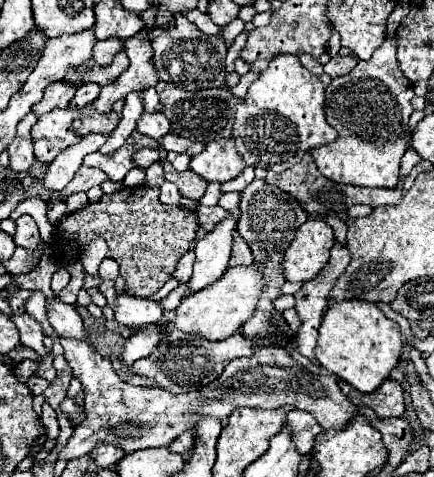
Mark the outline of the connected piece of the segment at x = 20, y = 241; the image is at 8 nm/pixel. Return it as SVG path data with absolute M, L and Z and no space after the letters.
M23 214L15 220L15 244L17 246L23 246L27 250L33 250L41 244L41 238L39 238L39 230L37 226L33 224L33 218L29 214Z

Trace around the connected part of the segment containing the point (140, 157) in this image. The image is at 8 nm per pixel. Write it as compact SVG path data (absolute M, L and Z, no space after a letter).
M141 148L141 150L137 150L137 152L133 154L133 160L135 160L135 164L137 164L139 168L147 168L147 166L151 166L153 162L159 160L159 152L157 152L157 148Z

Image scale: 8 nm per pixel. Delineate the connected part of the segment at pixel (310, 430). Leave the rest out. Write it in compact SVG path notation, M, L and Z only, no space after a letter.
M291 410L287 414L285 428L289 428L293 444L301 455L308 455L311 452L316 436L323 431L309 412L301 412L301 410Z

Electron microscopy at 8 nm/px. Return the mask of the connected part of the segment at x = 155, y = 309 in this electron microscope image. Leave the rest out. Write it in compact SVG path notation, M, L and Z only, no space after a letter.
M117 294L115 320L129 328L141 328L149 324L157 324L165 316L165 308L159 300L139 298L129 294Z

